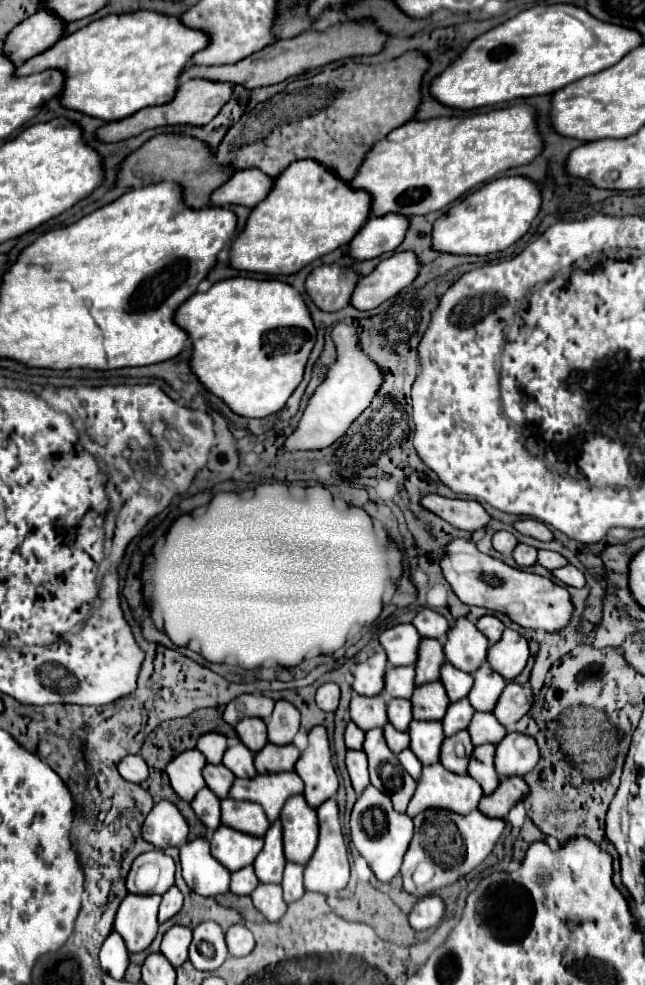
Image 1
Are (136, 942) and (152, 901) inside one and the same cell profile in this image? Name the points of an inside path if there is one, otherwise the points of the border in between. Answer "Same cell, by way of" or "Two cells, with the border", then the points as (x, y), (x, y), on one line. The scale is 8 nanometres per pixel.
Same cell, by way of (149, 925)

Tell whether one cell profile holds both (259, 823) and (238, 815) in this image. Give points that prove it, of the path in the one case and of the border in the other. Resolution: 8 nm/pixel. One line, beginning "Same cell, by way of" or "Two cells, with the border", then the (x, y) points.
Same cell, by way of (254, 828)

